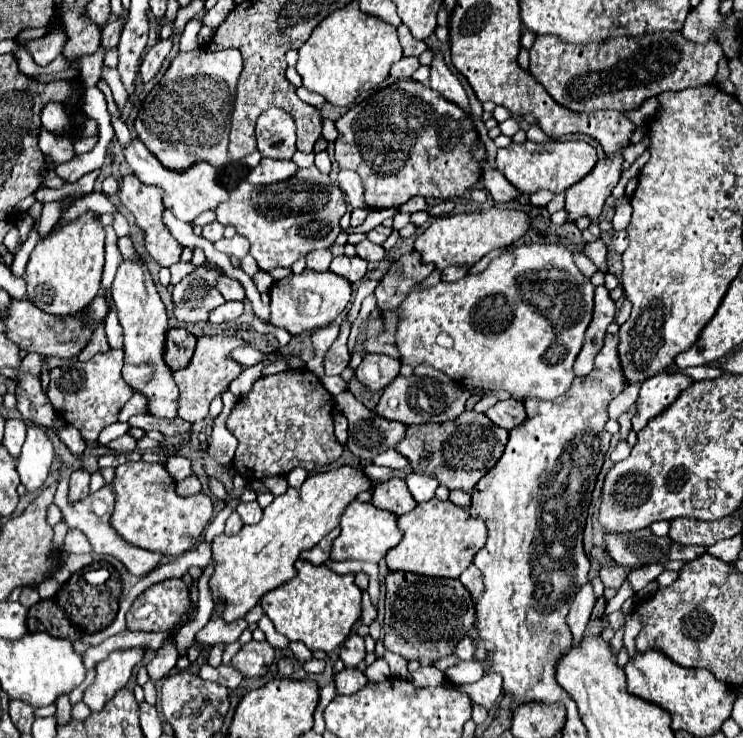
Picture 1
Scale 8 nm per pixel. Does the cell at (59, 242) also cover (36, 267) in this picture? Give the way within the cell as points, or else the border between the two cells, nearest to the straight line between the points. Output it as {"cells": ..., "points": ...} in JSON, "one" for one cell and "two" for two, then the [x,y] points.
{"cells":"one","points":[[50,258]]}

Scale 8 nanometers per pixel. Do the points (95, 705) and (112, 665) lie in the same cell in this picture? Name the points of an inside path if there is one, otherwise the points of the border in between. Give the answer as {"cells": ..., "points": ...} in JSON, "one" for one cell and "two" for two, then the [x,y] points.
{"cells":"one","points":[[102,683]]}

